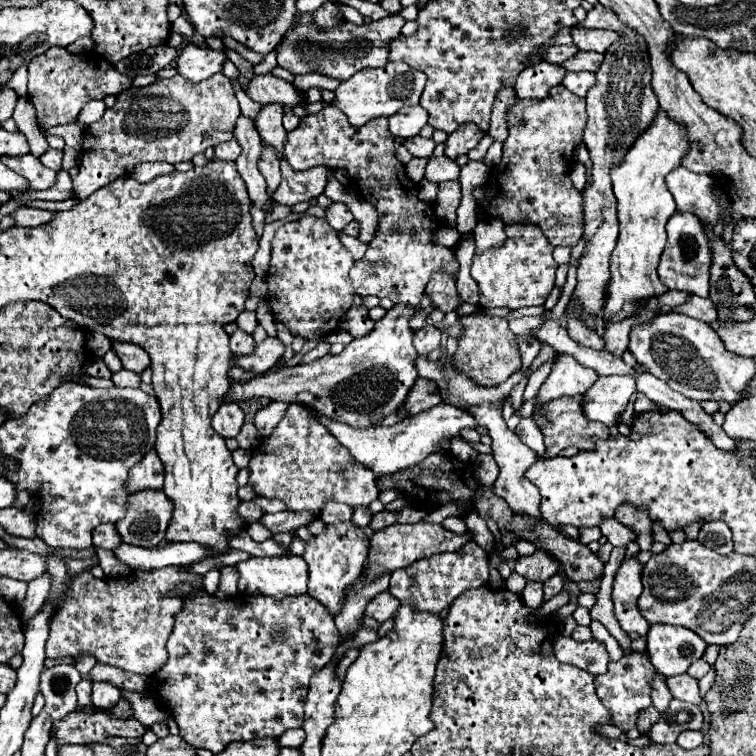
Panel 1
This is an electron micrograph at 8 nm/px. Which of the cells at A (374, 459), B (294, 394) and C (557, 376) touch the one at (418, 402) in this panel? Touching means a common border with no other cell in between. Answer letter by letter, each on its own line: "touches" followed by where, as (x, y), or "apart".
A: touches (425, 410)
B: touches (408, 393)
C: apart

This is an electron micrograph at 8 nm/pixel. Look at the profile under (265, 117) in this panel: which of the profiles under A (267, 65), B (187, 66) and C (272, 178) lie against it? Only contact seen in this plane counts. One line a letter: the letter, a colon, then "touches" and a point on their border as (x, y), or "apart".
A: apart
B: apart
C: touches (273, 151)

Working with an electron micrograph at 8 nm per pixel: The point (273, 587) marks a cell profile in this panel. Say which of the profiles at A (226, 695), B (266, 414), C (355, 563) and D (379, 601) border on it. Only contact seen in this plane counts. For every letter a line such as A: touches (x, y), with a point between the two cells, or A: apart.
A: touches (271, 596)
B: apart
C: touches (307, 571)
D: apart

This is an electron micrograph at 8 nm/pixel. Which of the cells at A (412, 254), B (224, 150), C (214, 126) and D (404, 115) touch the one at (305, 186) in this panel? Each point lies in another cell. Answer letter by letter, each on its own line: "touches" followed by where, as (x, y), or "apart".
A: touches (307, 168)
B: apart
C: apart
D: apart

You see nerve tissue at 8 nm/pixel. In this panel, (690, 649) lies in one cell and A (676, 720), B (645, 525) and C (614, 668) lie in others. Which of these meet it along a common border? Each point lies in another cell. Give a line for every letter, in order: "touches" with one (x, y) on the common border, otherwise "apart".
A: apart
B: apart
C: touches (652, 663)

